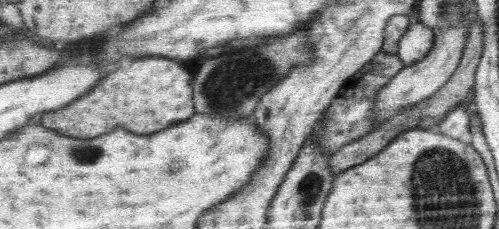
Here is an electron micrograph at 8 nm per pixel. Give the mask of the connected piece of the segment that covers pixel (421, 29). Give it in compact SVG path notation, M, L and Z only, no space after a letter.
M421 22L411 24L399 40L397 55L405 67L423 59L435 43L434 33L430 27Z

